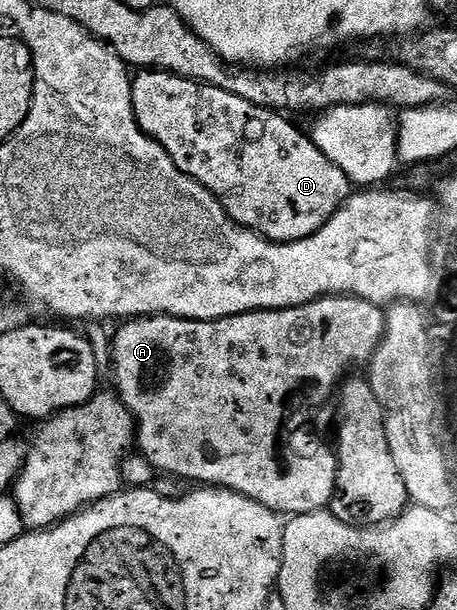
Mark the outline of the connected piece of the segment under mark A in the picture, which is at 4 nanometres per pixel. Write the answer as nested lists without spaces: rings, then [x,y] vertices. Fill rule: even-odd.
[[[340,295],[338,297],[318,297],[304,305],[295,305],[292,309],[257,309],[254,313],[242,313],[232,317],[222,317],[216,321],[190,321],[184,317],[169,317],[166,315],[152,315],[127,319],[115,333],[115,342],[111,345],[111,361],[115,364],[115,385],[119,397],[125,407],[135,416],[135,431],[137,434],[138,452],[143,452],[143,457],[155,469],[163,473],[172,473],[175,477],[184,477],[191,483],[202,483],[207,487],[221,489],[234,489],[235,492],[261,503],[276,515],[298,515],[300,513],[317,513],[330,506],[332,497],[335,496],[335,480],[339,470],[339,459],[336,450],[326,445],[317,434],[311,433],[314,427],[315,413],[311,409],[319,409],[323,401],[332,400],[333,394],[340,388],[341,382],[352,372],[354,365],[366,366],[383,338],[385,313],[382,308],[359,297]],[[295,412],[291,425],[299,429],[295,437],[299,441],[307,441],[303,445],[303,453],[298,453],[293,446],[287,445],[282,449],[279,446],[279,436],[283,433],[283,424],[287,416]]]

